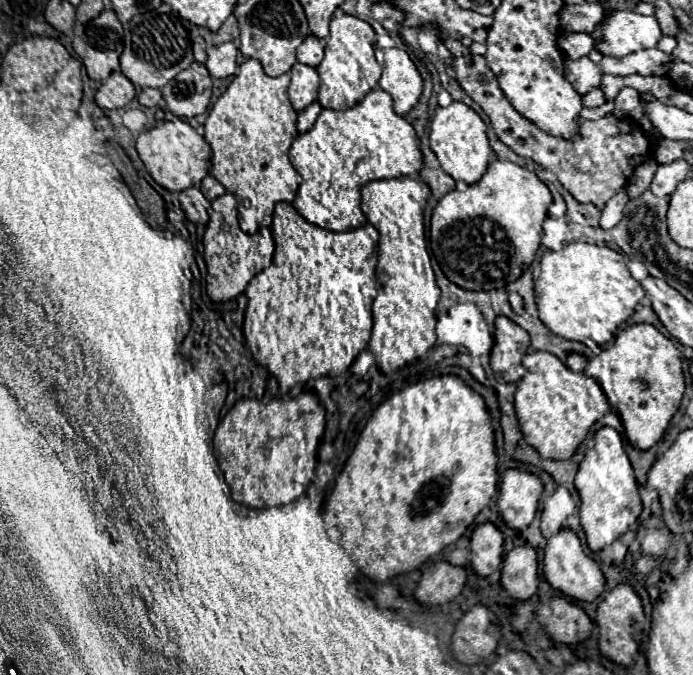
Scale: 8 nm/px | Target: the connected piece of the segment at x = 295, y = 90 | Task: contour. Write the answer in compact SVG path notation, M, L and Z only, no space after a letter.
M296 63L292 67L292 83L290 83L290 103L296 111L304 111L308 105L312 105L318 97L318 87L320 87L320 79L314 67Z

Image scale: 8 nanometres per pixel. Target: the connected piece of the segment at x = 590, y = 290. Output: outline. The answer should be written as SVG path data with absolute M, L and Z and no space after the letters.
M568 243L560 251L546 251L540 267L540 277L534 283L540 319L552 333L588 347L590 341L608 343L644 297L642 285L626 269L622 255L606 245Z

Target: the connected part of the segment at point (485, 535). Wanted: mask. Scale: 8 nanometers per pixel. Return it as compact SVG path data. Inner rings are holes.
M482 523L470 537L472 567L480 577L492 575L502 563L502 533L492 523Z

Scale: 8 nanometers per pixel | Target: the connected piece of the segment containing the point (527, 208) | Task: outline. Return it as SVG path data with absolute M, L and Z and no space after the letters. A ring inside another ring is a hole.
M494 159L484 177L466 191L446 193L432 211L430 247L444 275L462 289L490 291L514 283L534 261L552 195L536 173Z

